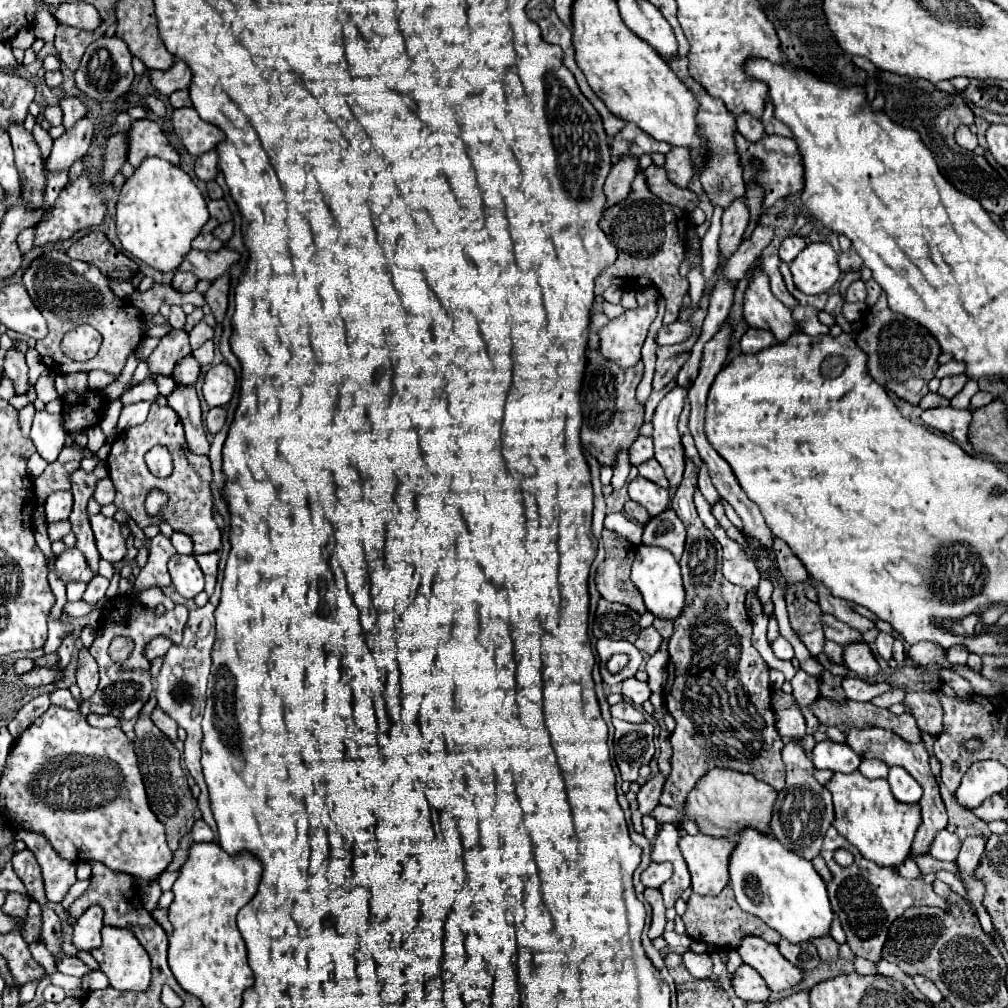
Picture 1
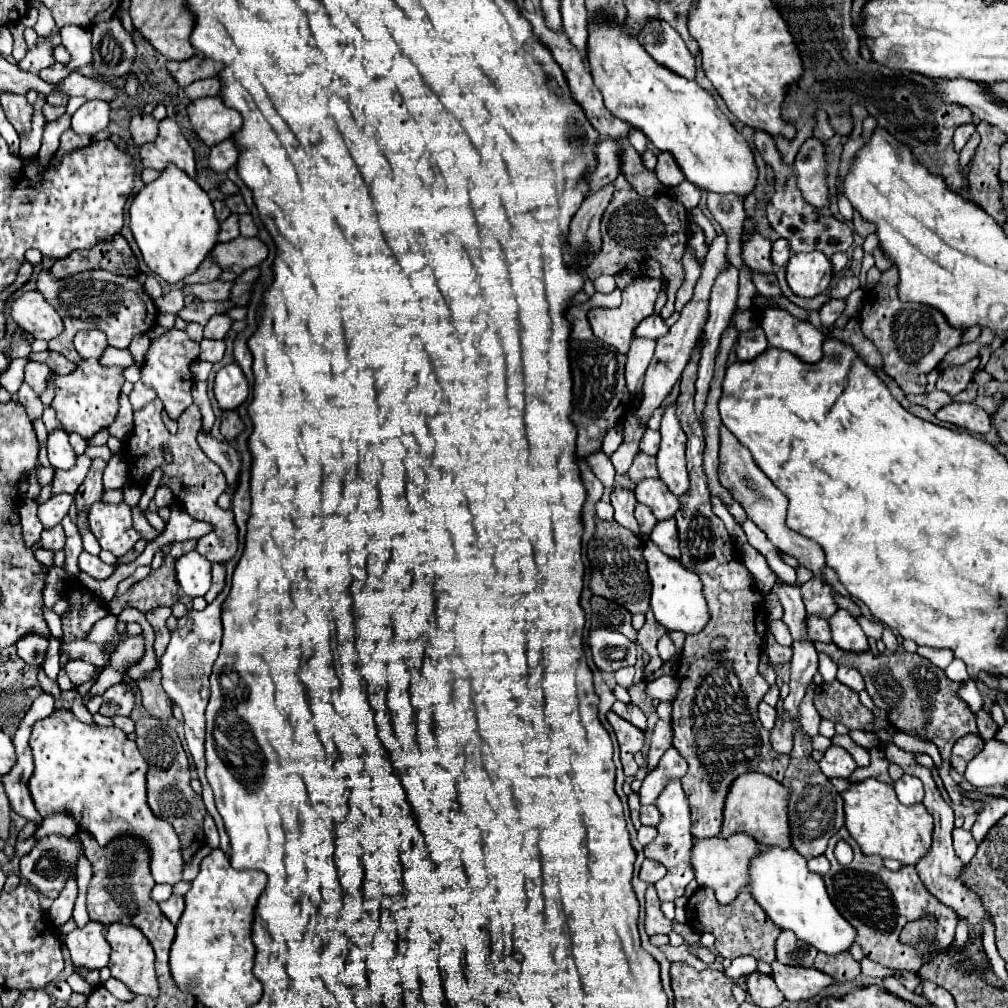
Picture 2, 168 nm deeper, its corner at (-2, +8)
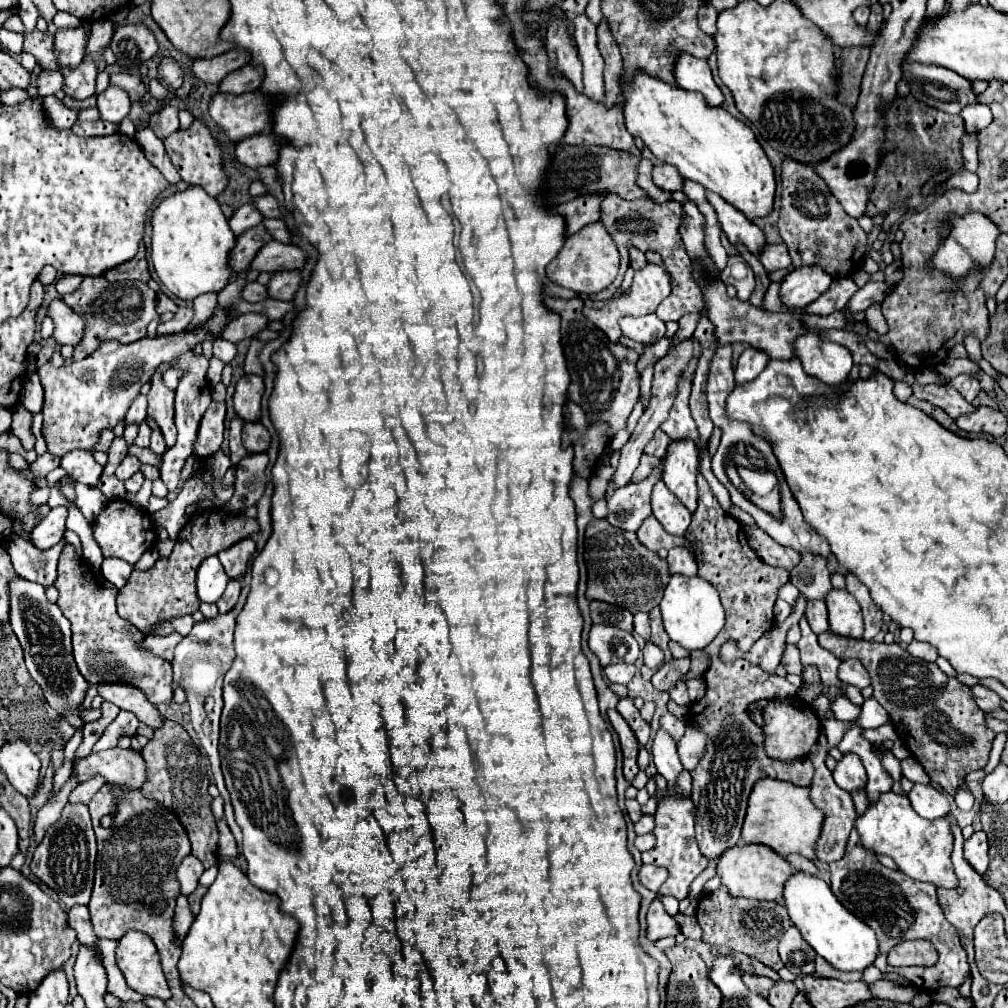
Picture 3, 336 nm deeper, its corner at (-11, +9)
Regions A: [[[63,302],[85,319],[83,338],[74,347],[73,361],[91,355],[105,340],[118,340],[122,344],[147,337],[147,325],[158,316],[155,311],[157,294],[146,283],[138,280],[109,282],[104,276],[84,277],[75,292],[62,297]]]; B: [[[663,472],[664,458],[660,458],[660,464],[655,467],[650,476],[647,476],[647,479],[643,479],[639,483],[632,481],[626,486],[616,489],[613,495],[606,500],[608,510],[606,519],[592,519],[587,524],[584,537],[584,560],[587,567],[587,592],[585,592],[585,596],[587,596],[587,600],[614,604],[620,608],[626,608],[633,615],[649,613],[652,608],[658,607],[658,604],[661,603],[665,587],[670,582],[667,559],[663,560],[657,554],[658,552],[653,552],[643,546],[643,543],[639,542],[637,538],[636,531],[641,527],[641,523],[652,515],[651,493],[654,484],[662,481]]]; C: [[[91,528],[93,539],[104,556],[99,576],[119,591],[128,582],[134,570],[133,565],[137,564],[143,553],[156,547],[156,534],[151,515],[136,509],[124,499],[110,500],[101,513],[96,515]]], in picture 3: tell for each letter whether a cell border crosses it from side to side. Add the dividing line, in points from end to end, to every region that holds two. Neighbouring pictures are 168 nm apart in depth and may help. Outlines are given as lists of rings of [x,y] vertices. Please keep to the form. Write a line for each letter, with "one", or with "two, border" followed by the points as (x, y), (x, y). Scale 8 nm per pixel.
A: one
B: two, border (606, 518), (614, 527), (635, 532)
C: two, border (104, 558), (111, 556), (119, 557), (132, 565)

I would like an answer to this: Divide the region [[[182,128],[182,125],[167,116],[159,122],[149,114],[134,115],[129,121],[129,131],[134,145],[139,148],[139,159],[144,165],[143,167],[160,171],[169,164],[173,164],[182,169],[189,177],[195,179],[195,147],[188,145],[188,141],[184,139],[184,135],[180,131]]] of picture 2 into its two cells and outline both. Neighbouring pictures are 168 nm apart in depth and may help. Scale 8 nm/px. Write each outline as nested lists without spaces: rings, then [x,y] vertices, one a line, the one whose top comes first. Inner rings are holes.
[[[149,114],[134,115],[129,121],[129,131],[134,145],[140,148],[142,144],[154,141],[158,135],[158,122]]]
[[[167,116],[160,120],[154,141],[142,144],[139,148],[139,159],[143,167],[160,171],[173,164],[195,179],[195,147],[188,145],[180,131],[182,128],[182,125]]]

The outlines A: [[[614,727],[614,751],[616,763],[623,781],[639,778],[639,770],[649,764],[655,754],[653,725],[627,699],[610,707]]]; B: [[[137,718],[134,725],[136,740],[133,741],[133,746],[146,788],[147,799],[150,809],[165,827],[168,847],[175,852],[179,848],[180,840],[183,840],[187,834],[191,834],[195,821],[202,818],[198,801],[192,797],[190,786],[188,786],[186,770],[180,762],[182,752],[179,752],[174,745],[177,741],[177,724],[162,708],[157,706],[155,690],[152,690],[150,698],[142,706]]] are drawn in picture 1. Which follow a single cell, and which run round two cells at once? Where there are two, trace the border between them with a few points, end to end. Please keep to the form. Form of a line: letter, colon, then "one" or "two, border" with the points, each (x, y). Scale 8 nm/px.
A: two, border (613, 718), (619, 718), (632, 723), (645, 722)
B: two, border (156, 705), (149, 716), (173, 742)

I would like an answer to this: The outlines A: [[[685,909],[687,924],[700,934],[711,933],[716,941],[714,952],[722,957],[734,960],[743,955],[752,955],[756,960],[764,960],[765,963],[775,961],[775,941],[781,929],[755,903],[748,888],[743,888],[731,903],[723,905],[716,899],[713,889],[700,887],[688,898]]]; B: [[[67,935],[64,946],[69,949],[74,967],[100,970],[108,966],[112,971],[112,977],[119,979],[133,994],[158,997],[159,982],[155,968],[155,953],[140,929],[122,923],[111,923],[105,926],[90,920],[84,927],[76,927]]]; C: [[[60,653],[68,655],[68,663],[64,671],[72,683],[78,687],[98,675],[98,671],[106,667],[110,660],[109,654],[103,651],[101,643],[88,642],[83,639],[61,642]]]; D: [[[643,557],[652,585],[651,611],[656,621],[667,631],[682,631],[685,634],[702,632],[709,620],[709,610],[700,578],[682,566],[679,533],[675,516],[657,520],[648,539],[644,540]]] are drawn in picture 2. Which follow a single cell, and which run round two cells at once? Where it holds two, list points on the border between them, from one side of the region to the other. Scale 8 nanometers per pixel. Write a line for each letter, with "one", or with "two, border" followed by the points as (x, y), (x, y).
A: one
B: two, border (105, 926), (102, 931), (103, 936), (110, 945), (107, 965)
C: two, border (70, 660), (82, 659), (89, 661), (98, 670)
D: two, border (648, 539), (667, 556), (678, 560)

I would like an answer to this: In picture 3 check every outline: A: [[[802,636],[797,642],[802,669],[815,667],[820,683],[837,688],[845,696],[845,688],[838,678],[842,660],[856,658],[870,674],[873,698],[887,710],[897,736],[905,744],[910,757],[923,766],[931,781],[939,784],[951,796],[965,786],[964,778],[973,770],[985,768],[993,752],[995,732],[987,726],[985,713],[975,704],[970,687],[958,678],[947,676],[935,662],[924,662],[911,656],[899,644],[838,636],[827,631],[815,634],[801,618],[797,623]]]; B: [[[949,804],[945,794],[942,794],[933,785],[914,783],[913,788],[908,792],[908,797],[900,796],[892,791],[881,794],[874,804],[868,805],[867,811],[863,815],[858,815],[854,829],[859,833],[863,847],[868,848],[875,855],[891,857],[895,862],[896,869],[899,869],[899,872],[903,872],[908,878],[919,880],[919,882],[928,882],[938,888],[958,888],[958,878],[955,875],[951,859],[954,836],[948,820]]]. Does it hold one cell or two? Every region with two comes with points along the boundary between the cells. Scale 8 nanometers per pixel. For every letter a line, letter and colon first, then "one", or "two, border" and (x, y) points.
A: two, border (818, 635), (818, 643), (840, 661)
B: two, border (908, 796), (912, 808), (923, 818), (947, 817)

